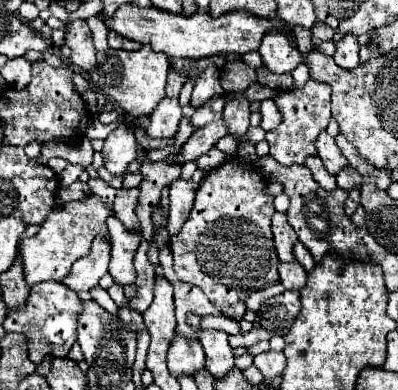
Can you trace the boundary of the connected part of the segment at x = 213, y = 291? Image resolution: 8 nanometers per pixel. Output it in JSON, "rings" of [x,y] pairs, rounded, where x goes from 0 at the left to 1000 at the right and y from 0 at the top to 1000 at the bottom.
{"rings":[[[570,410],[505,467],[475,559],[425,615],[450,718],[505,738],[555,805],[590,821],[611,821],[616,769],[631,749],[701,723],[681,600],[691,528],[686,503],[671,503],[661,477],[666,462],[631,415]]]}

